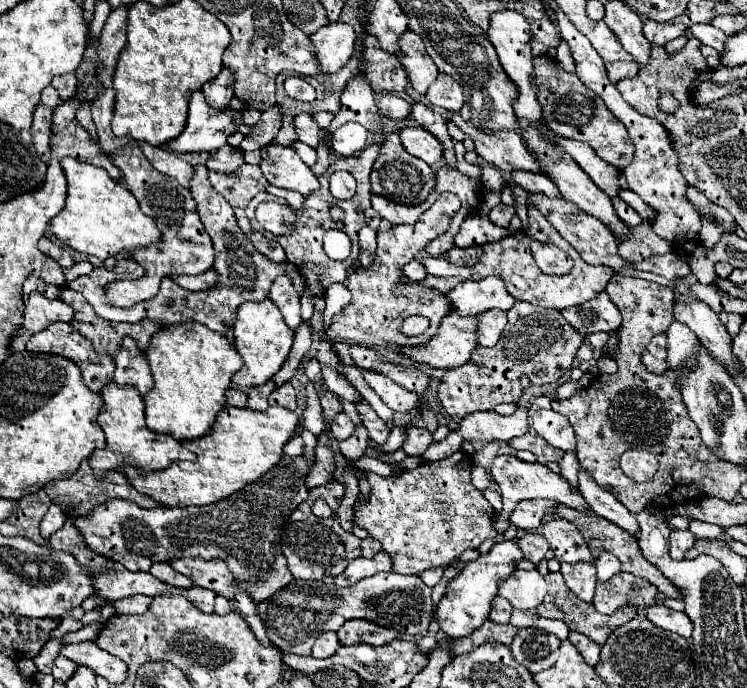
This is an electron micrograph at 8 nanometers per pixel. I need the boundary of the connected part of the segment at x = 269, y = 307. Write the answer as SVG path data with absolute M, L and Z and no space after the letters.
M265 299L261 303L245 301L245 305L239 307L237 319L233 325L233 337L235 337L235 349L243 357L243 367L241 367L241 371L237 371L233 375L233 383L237 387L245 389L245 387L263 385L281 369L281 365L285 363L285 359L291 351L295 333L291 327L285 325L279 307L271 299Z

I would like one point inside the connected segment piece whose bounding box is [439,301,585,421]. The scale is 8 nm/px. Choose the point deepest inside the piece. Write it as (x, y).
(537, 342)

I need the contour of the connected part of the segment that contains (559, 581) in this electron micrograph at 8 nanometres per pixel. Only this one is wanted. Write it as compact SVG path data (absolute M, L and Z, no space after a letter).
M549 573L545 579L547 579L547 585L549 585L549 591L547 591L543 603L537 607L537 613L539 613L541 617L559 619L559 621L567 623L567 627L569 627L571 631L583 633L583 635L591 637L595 643L599 643L599 645L603 645L603 643L607 641L607 637L613 633L613 629L617 629L619 625L625 625L625 623L629 623L631 619L637 617L637 609L633 609L633 607L619 609L619 611L613 613L613 615L603 615L603 613L595 611L593 603L585 603L585 601L581 601L579 597L573 597L573 593L569 593L569 587L565 585L561 573Z

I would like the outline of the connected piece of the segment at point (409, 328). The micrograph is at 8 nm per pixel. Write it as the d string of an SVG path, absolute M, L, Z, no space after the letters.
M407 317L403 323L405 335L421 335L427 329L429 329L429 319L425 319L425 317Z

